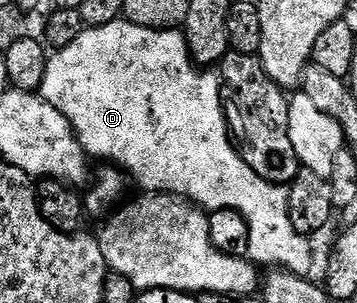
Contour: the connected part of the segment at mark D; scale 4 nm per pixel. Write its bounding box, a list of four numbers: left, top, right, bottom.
[39,17,313,276]

